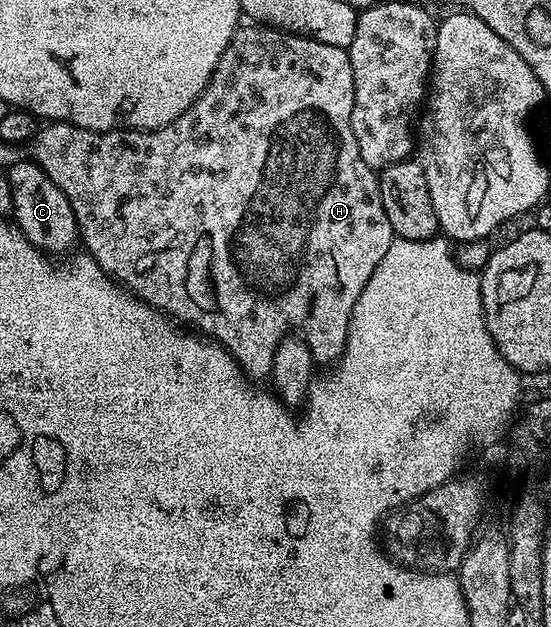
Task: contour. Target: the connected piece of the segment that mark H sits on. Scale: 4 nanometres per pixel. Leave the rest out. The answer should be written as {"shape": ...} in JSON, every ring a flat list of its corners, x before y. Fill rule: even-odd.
{"shape":[[244,23,230,39,202,95,198,95,192,106,172,123,157,129,111,129,103,133,71,125,69,121,54,121,37,128,30,142,30,157,46,171,46,175,50,175,62,195,70,199,82,245,84,241,83,248,113,281,120,282,147,305,171,315,177,322,224,346,249,378,267,378,272,371,276,348,290,331,303,338,317,362,339,362,346,347,354,303,358,295,362,295,362,287,366,287,378,263,382,263,382,255,390,251,390,243,394,239,390,219,386,219,386,211,382,207,377,170,371,169,366,159,362,159,358,139,354,139,353,111,354,71,350,67,347,49,330,47,330,43,322,43,307,35,285,33,283,29,259,23]]}

